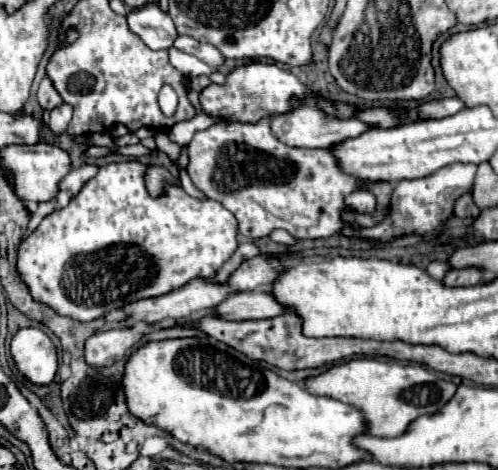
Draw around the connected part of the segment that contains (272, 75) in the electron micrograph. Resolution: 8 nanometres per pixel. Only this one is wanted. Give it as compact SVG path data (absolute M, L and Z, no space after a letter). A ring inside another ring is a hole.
M251 63L245 67L237 67L227 75L225 85L209 85L201 91L199 101L205 113L209 115L223 115L229 121L247 121L255 123L255 119L261 119L263 115L277 115L279 111L291 111L289 97L299 95L303 97L309 89L291 73L279 69L277 65L263 65L263 63Z

